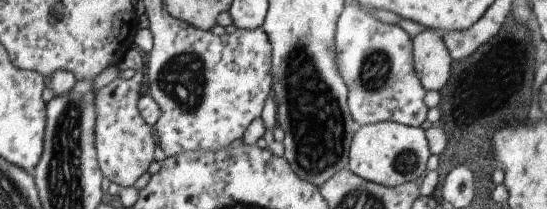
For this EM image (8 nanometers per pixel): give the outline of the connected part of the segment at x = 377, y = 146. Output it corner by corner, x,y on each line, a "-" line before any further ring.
384,121
358,127
351,138
346,168
362,180
385,187
395,187
418,180
425,171
429,155
425,131
420,127

